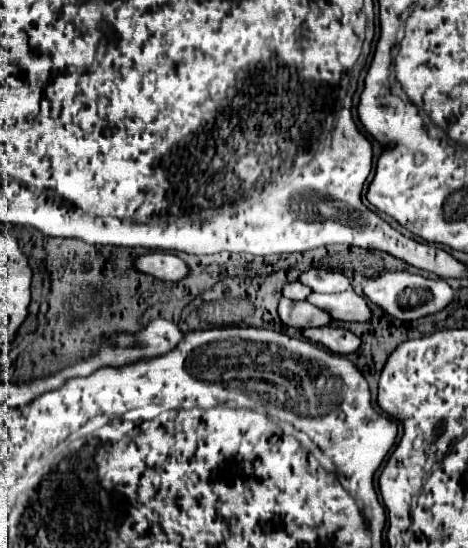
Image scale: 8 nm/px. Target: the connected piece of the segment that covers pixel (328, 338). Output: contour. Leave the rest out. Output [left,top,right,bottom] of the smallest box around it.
[301,325,361,355]

